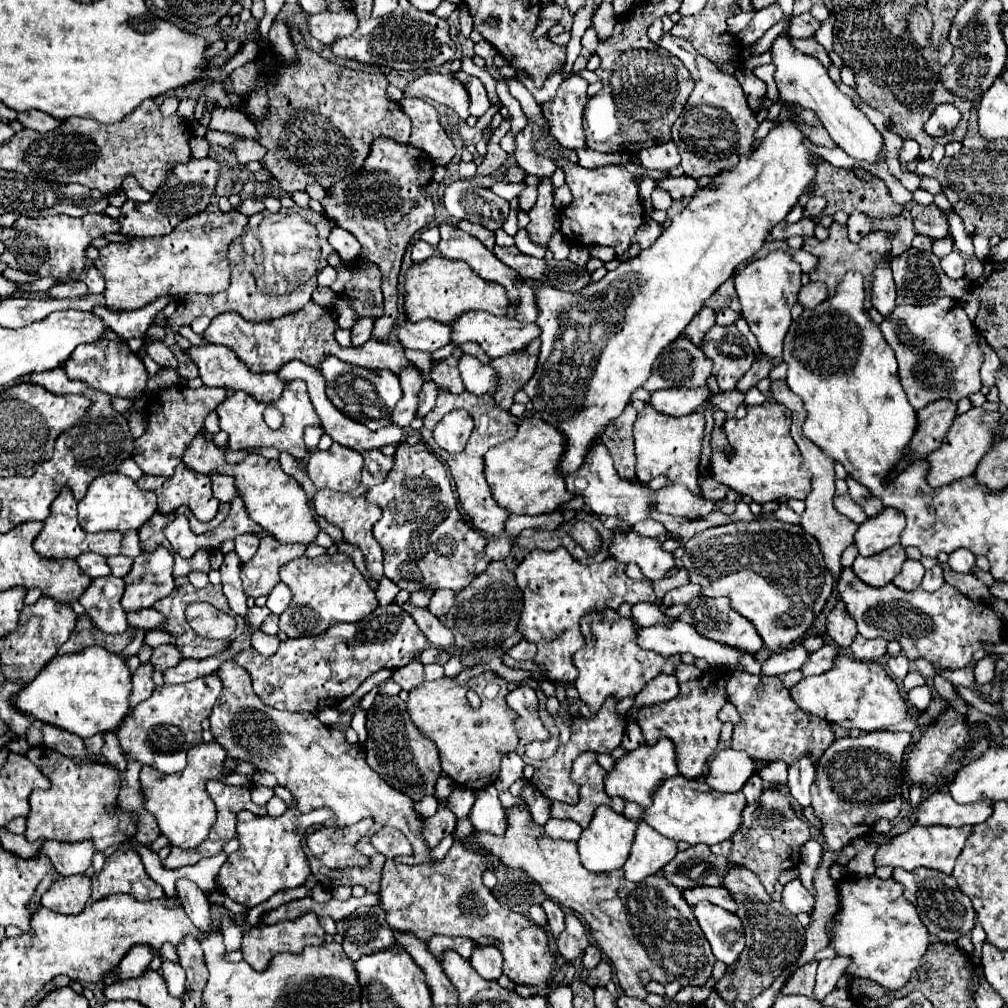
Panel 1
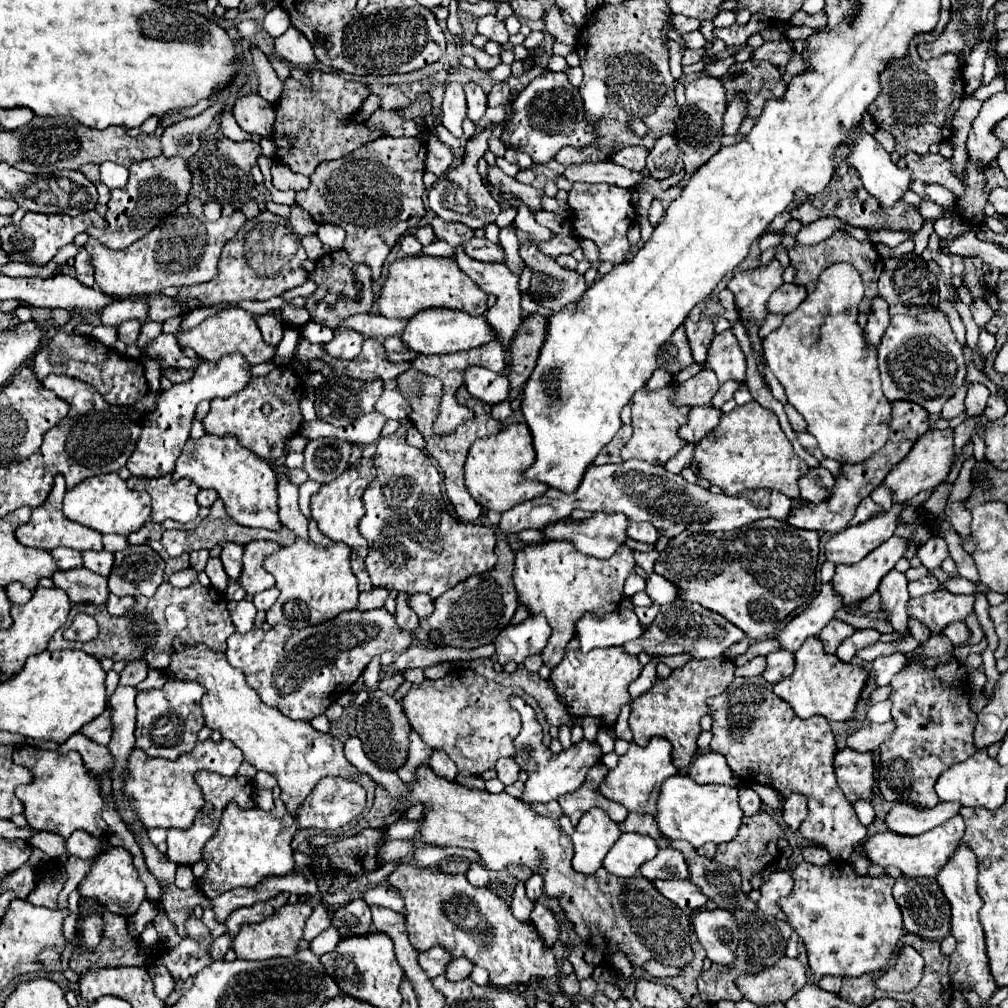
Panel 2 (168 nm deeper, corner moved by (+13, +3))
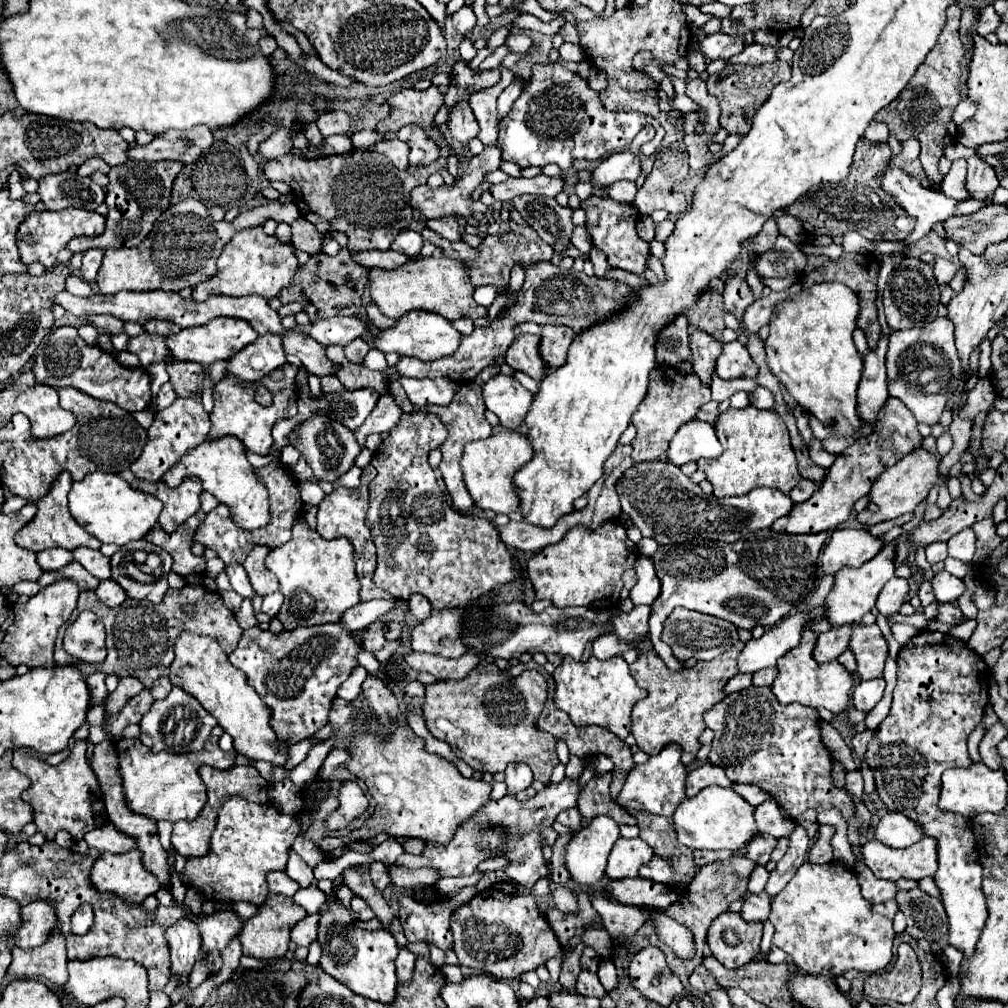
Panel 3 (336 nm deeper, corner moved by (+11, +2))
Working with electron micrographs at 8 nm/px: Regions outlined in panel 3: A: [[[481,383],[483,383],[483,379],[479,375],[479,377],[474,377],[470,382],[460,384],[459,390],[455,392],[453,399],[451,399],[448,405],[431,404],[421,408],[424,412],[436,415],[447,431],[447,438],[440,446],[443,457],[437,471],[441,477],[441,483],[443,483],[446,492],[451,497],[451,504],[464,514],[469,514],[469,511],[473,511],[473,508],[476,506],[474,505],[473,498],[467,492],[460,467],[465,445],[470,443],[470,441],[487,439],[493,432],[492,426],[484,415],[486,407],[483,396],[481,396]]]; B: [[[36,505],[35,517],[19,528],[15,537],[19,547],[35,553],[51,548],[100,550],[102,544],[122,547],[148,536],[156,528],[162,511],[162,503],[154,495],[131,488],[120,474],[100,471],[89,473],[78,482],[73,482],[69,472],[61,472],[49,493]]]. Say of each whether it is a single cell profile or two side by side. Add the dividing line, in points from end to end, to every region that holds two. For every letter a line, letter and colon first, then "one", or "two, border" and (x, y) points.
A: one
B: two, border (74, 482), (67, 494), (68, 510), (89, 533), (102, 543)

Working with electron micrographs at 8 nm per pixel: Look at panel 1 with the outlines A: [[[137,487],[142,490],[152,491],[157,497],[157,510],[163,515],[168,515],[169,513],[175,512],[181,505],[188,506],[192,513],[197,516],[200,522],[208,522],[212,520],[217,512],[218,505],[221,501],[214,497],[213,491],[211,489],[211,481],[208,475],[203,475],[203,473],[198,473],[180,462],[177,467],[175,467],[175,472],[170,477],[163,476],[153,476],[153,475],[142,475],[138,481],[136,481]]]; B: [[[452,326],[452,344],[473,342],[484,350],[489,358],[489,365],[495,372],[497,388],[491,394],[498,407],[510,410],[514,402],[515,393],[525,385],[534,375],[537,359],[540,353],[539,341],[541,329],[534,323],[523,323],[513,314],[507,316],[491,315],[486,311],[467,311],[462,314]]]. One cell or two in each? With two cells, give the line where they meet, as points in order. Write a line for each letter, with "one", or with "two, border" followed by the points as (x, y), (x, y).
A: one
B: two, border (538, 340), (535, 339), (521, 350), (489, 360)

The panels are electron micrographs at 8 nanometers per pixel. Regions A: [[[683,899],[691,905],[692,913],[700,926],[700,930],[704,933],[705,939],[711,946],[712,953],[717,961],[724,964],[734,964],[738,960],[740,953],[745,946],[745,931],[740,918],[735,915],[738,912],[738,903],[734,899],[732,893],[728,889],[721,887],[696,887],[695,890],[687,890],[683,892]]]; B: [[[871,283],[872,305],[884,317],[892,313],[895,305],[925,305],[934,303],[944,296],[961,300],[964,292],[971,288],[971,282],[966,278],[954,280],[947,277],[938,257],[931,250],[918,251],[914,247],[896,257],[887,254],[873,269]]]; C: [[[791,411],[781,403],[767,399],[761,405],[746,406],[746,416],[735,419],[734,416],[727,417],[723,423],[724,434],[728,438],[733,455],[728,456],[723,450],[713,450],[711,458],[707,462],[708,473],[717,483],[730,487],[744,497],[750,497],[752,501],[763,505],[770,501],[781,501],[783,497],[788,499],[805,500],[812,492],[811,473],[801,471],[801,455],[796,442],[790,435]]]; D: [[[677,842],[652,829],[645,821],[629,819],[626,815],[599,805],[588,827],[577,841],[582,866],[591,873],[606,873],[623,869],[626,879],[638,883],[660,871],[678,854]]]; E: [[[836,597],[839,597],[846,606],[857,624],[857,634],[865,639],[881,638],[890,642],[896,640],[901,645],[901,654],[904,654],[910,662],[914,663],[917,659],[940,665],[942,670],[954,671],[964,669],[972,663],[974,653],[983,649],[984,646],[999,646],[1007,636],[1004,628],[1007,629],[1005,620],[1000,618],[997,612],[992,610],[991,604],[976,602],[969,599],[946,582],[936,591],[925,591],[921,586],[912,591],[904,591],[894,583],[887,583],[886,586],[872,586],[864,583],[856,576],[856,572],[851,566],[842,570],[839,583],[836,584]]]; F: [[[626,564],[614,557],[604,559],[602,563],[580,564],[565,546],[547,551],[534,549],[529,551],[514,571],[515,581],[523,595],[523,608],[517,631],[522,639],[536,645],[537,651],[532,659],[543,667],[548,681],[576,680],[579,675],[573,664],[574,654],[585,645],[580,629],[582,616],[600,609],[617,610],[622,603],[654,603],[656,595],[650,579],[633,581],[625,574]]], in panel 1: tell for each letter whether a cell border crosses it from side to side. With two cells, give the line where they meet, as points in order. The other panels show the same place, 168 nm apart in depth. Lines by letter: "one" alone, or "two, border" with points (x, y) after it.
A: two, border (691, 905), (701, 900), (708, 900), (729, 912), (735, 913)
B: two, border (891, 256), (889, 264), (894, 281), (897, 304)
C: one
D: two, border (639, 823), (635, 830), (629, 855), (623, 862), (622, 868)
E: one
F: one

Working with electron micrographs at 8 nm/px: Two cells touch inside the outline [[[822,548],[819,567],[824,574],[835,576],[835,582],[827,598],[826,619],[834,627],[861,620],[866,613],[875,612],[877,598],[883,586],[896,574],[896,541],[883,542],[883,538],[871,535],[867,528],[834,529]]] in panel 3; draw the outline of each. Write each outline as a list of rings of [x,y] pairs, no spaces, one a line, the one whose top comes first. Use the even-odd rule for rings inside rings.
[[[836,528],[832,532],[819,558],[819,567],[824,574],[834,576],[842,568],[861,567],[883,548],[883,538],[871,535],[867,528]]]
[[[896,541],[884,542],[879,554],[857,568],[842,568],[835,576],[835,582],[827,598],[826,619],[834,627],[851,624],[856,625],[856,621],[861,620],[866,613],[875,612],[877,598],[883,586],[896,574],[895,560]]]

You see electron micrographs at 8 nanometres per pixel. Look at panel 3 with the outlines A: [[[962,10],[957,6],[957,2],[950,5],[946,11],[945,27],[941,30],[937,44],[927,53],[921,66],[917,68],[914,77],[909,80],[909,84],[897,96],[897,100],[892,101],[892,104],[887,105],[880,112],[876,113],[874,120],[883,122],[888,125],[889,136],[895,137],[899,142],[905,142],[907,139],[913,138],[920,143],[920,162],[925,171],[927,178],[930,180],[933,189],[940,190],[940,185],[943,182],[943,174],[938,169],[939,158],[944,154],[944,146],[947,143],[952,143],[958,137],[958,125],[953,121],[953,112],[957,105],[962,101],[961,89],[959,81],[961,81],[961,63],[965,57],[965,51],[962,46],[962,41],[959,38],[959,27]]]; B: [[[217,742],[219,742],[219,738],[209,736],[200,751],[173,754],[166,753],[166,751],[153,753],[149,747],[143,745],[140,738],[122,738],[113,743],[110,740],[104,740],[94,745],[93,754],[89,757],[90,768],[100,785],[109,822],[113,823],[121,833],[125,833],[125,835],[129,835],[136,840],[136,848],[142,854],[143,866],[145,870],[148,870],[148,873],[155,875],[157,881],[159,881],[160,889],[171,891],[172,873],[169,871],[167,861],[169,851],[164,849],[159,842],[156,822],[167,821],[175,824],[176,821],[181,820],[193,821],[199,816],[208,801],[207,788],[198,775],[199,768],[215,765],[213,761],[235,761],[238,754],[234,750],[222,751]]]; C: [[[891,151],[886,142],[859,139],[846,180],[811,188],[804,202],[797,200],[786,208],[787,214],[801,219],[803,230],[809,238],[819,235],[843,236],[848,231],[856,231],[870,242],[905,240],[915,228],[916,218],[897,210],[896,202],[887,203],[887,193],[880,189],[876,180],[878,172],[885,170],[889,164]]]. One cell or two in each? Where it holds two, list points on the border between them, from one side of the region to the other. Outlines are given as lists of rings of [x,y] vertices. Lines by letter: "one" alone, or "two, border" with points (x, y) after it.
A: one
B: two, border (113, 743), (125, 803), (134, 812), (156, 821)
C: one

